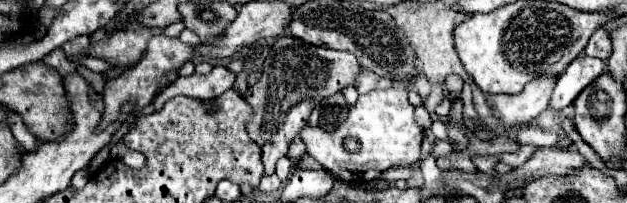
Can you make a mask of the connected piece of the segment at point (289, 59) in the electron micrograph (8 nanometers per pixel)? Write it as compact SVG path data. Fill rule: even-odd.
M283 35L275 41L263 63L263 75L259 83L255 83L245 95L247 103L253 107L253 117L247 123L247 133L261 147L265 175L275 173L277 159L287 155L291 139L299 135L315 103L325 95L333 95L345 89L349 83L355 83L359 73L361 67L349 51L313 47L289 35Z

